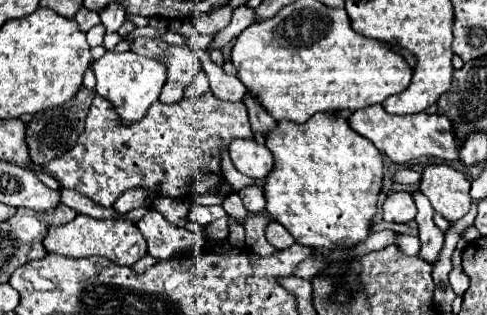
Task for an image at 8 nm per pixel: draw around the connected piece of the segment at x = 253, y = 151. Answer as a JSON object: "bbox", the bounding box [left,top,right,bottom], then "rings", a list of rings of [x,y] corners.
{"bbox":[229,139,273,179],"rings":[[[235,139],[229,143],[229,157],[233,165],[253,179],[265,179],[273,169],[271,151],[253,139]]]}

